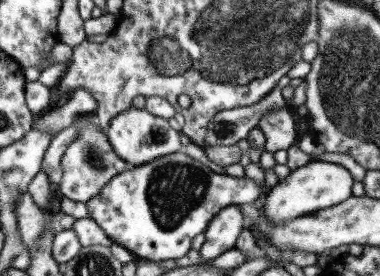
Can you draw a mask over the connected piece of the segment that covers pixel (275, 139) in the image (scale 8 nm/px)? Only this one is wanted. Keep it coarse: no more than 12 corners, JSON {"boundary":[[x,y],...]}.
{"boundary":[[286,106],[257,127],[264,151],[287,150],[298,141],[296,119]]}

